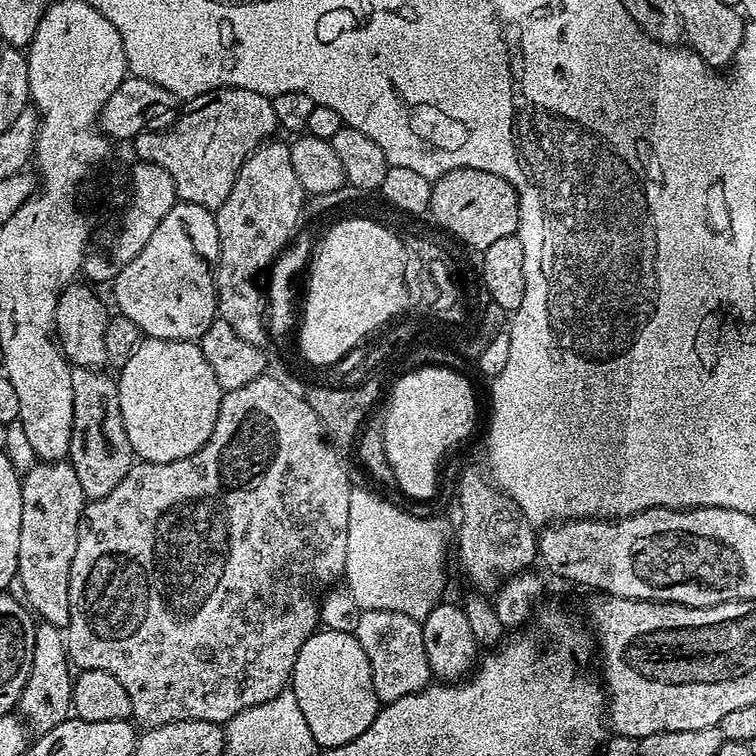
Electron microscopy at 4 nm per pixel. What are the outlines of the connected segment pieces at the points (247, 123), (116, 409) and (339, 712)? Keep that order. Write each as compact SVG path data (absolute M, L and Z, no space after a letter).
M215 88L187 101L185 108L165 132L140 132L134 147L143 163L162 166L174 178L176 195L183 203L215 210L226 202L246 158L277 131L274 106L269 97L254 90Z
M72 368L74 422L67 459L74 474L78 474L78 482L88 500L110 494L110 490L114 490L114 486L126 478L134 463L130 438L122 422L120 390L117 381L113 377L111 380L106 373L95 368Z
M336 629L317 630L298 650L290 690L298 698L298 710L302 710L302 718L306 718L306 726L310 726L310 734L321 749L346 746L358 734L366 734L382 707L375 696L365 651L353 633Z

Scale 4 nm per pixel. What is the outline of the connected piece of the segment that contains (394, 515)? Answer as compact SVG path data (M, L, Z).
M360 486L350 494L350 522L346 542L346 591L363 611L397 611L422 622L444 592L444 528L436 520L419 520L412 512L375 496Z

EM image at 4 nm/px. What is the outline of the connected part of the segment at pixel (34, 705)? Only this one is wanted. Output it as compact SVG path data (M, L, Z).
M43 622L36 624L34 634L34 662L30 666L30 678L20 695L19 715L33 733L54 730L72 712L72 682L74 668L68 658L66 636L61 629Z

